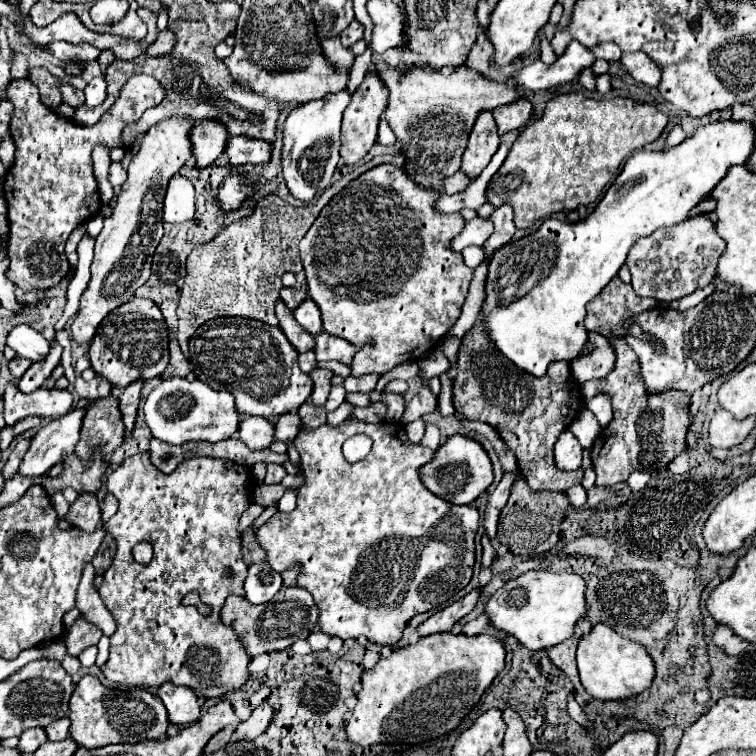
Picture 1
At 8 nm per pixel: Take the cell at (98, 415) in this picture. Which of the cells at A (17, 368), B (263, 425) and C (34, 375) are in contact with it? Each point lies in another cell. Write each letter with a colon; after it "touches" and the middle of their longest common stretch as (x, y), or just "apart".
A: apart
B: apart
C: apart

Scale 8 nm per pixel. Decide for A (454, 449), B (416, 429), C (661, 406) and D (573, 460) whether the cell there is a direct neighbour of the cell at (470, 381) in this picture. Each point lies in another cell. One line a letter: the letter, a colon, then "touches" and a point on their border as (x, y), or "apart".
A: apart
B: apart
C: touches (581, 393)
D: touches (554, 457)

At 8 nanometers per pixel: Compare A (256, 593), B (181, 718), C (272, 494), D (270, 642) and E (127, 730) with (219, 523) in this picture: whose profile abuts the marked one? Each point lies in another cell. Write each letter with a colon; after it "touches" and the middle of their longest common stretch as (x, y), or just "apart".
A: touches (244, 581)
B: touches (182, 686)
C: touches (252, 493)
D: touches (231, 625)
E: touches (132, 686)

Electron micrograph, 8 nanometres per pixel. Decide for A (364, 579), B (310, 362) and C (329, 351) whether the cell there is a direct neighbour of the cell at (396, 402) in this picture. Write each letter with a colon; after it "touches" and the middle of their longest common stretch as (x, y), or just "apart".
A: touches (391, 422)
B: apart
C: apart

